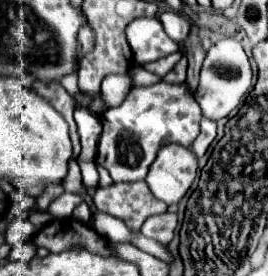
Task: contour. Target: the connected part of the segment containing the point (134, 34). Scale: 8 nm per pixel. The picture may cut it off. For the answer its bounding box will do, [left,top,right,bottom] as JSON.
[127,16,179,64]

